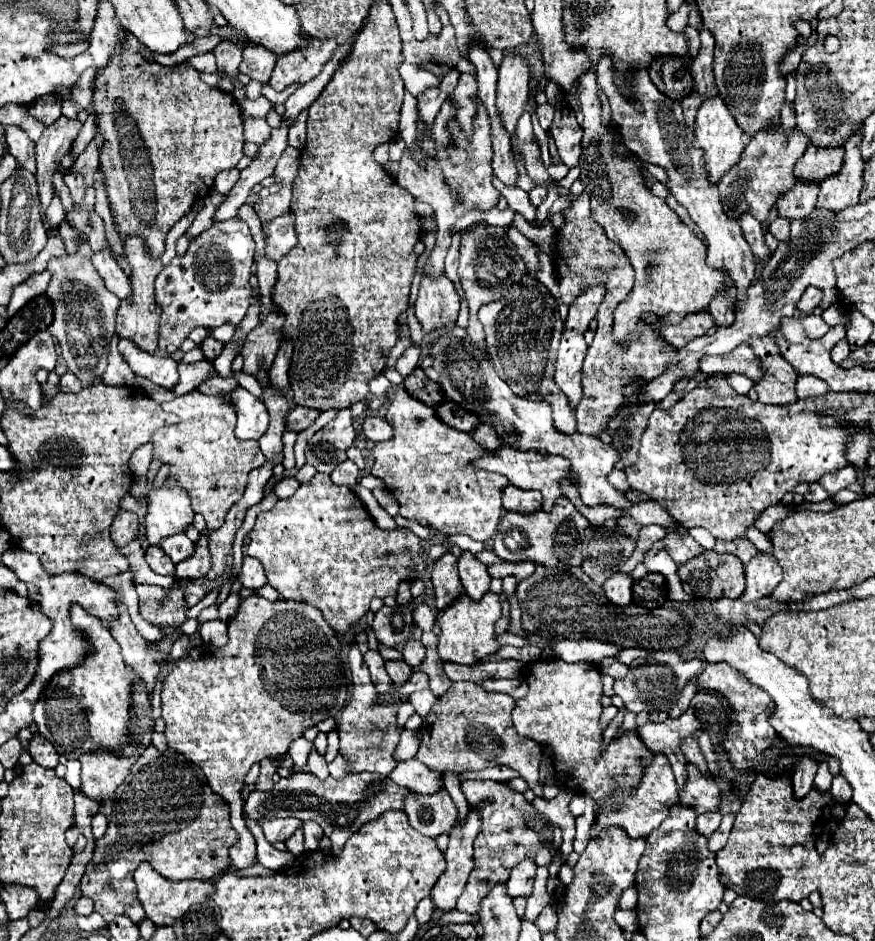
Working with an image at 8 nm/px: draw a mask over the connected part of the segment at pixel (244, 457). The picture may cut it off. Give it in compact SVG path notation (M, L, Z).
M193 390L165 402L163 410L179 414L181 422L153 434L151 442L155 444L155 456L173 466L169 478L175 478L189 492L191 506L195 512L203 514L207 528L217 530L229 508L241 498L249 470L261 466L265 456L255 440L235 438L235 408L221 398Z

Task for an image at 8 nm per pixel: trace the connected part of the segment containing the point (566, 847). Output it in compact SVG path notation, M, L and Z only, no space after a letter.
M561 788L561 792L553 800L537 796L531 802L535 806L535 810L545 814L553 824L557 824L561 828L561 832L563 832L563 844L561 844L563 862L569 856L569 852L573 852L573 840L575 840L575 818L569 812L569 800L571 798L573 798L573 790Z

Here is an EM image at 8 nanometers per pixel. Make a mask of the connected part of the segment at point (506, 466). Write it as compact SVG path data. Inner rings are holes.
M501 446L495 452L489 452L489 454L483 454L483 456L475 458L475 460L471 460L469 464L475 466L475 468L481 468L481 470L499 472L499 474L503 474L509 480L509 484L513 484L513 486L517 486L521 490L539 490L543 494L543 498L545 498L543 510L551 510L553 502L559 496L563 496L563 492L557 486L559 478L569 478L569 474L567 474L569 460L565 460L563 456L555 456L555 454L541 454L539 450L521 452L521 450L513 450L513 448Z

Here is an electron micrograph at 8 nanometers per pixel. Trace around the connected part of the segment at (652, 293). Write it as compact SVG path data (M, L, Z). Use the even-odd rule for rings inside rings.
M595 66L593 74L585 74L585 78L579 82L579 88L581 90L577 90L577 98L585 116L581 124L585 136L579 180L589 194L593 220L605 228L609 240L617 242L625 250L635 268L635 286L613 314L615 340L625 348L631 342L631 330L637 330L637 324L641 322L639 316L643 312L655 312L665 316L671 324L677 324L689 312L707 310L711 296L723 288L723 276L705 264L705 244L679 220L679 216L665 204L665 200L653 196L645 188L639 166L635 162L625 162L621 156L611 152L611 146L613 142L619 142L619 136L609 140L609 134L605 132L607 124L601 124L599 120L601 104L597 100ZM619 208L631 210L635 214L635 222L623 220L623 216L617 212ZM647 266L653 266L649 280L645 272Z

